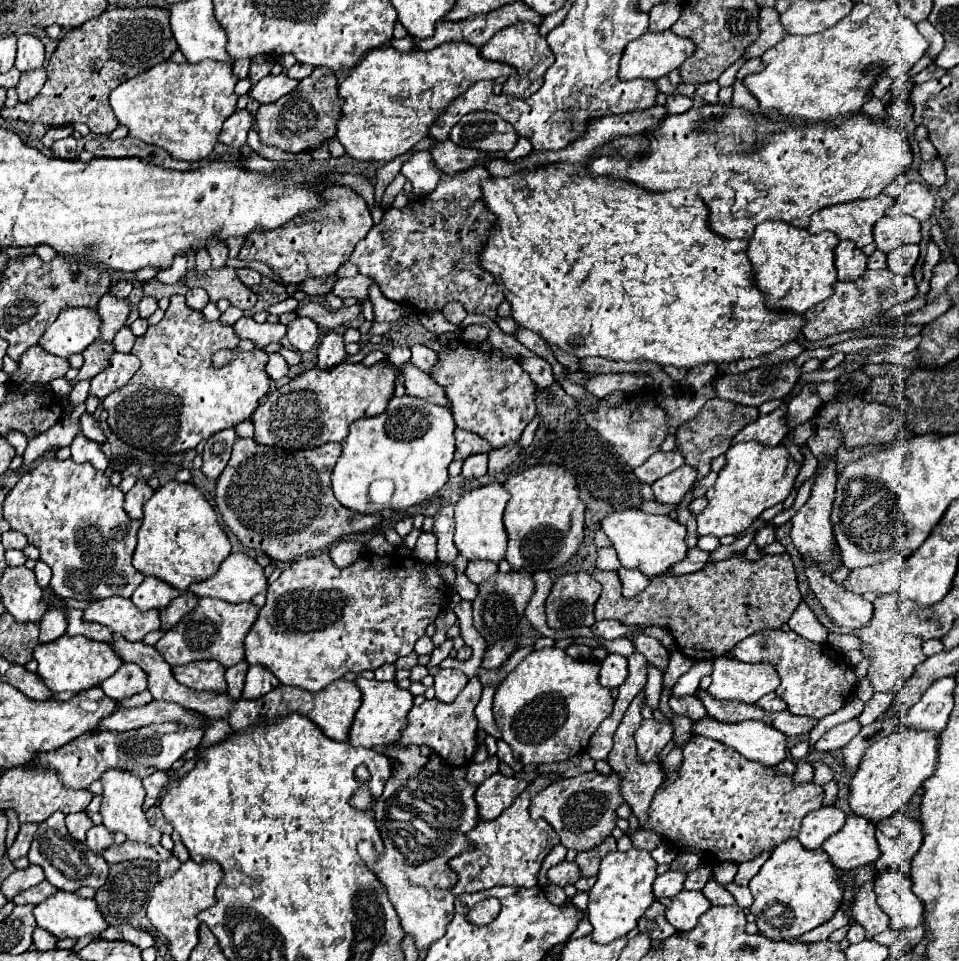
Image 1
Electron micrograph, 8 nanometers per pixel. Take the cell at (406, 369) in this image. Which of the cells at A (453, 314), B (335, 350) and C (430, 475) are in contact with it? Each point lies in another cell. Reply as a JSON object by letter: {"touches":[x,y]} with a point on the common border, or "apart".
{"A":"apart","B":"apart","C":{"touches":[427,400]}}

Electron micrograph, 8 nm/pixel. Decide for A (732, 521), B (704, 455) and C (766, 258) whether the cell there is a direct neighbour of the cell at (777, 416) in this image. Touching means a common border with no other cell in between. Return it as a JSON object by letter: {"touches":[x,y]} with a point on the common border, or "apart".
{"A":{"touches":[757,443]},"B":{"touches":[743,427]},"C":"apart"}

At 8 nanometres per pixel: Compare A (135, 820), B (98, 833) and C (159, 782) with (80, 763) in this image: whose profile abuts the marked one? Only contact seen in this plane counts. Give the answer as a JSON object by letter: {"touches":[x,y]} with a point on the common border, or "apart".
{"A":{"touches":[122,769]},"B":"apart","C":{"touches":[155,770]}}

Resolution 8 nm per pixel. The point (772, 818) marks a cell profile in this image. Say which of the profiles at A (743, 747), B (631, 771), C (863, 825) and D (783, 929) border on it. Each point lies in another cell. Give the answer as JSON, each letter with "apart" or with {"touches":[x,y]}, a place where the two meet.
{"A":{"touches":[734,750]},"B":{"touches":[649,803]},"C":"apart","D":{"touches":[784,841]}}

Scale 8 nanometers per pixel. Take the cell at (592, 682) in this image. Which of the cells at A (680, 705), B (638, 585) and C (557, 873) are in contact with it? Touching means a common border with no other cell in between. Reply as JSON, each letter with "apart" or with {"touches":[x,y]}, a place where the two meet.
{"A":"apart","B":"apart","C":"apart"}

